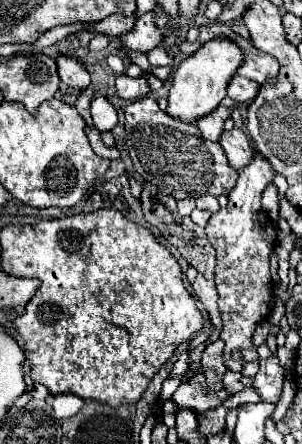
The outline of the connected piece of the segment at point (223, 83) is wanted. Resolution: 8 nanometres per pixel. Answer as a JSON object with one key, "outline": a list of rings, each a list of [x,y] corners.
{"outline":[[[217,36],[209,42],[205,42],[193,56],[185,58],[181,66],[173,74],[173,84],[169,90],[169,114],[173,118],[185,120],[185,122],[197,122],[199,118],[213,112],[219,102],[227,96],[227,84],[235,76],[237,68],[243,64],[243,52],[239,44],[231,38],[225,40],[225,36]]]}

